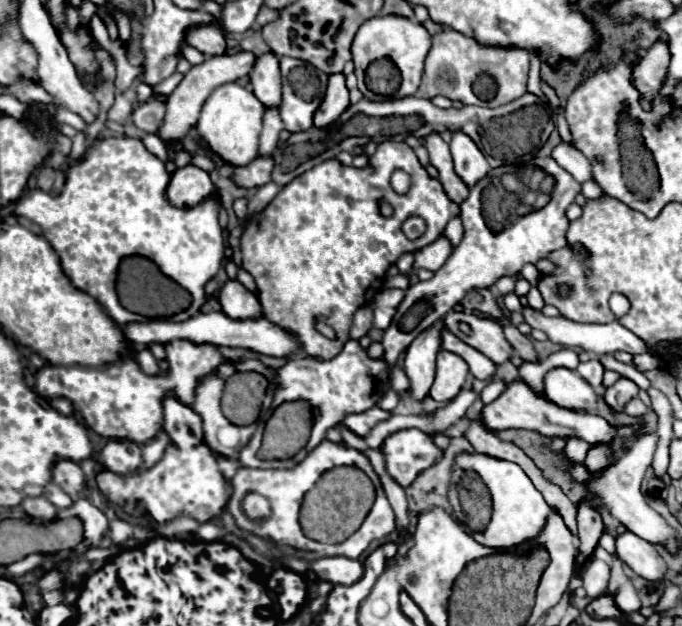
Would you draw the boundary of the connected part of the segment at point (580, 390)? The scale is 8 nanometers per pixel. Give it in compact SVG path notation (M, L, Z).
M555 367L547 371L543 387L547 399L563 409L585 409L587 413L595 413L597 409L595 389L577 371Z

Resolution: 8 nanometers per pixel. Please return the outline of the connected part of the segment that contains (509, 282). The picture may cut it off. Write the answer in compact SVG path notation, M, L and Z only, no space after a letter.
M501 277L495 285L493 285L493 291L497 293L497 295L507 295L507 293L511 293L515 289L515 279L513 277Z

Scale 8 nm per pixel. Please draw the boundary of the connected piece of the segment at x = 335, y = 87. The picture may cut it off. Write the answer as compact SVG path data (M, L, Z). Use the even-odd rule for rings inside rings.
M335 73L329 77L327 95L325 95L319 111L315 113L315 125L317 127L331 125L347 107L349 107L349 89L345 85L345 75Z

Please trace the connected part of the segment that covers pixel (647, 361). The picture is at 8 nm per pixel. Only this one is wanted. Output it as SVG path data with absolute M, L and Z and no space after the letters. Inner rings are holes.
M643 353L643 355L635 355L633 357L633 363L637 365L639 371L647 371L647 369L659 369L661 361L657 355L651 355L651 353Z

